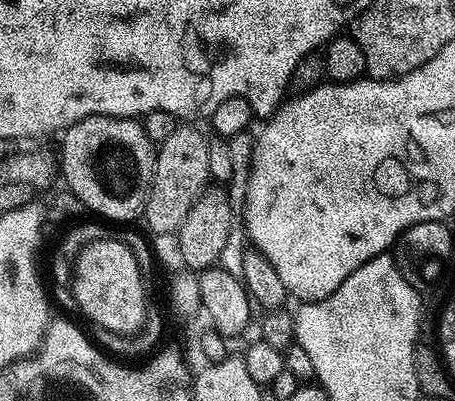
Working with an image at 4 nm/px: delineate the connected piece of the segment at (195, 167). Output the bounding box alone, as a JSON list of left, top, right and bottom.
[142,125,209,236]

